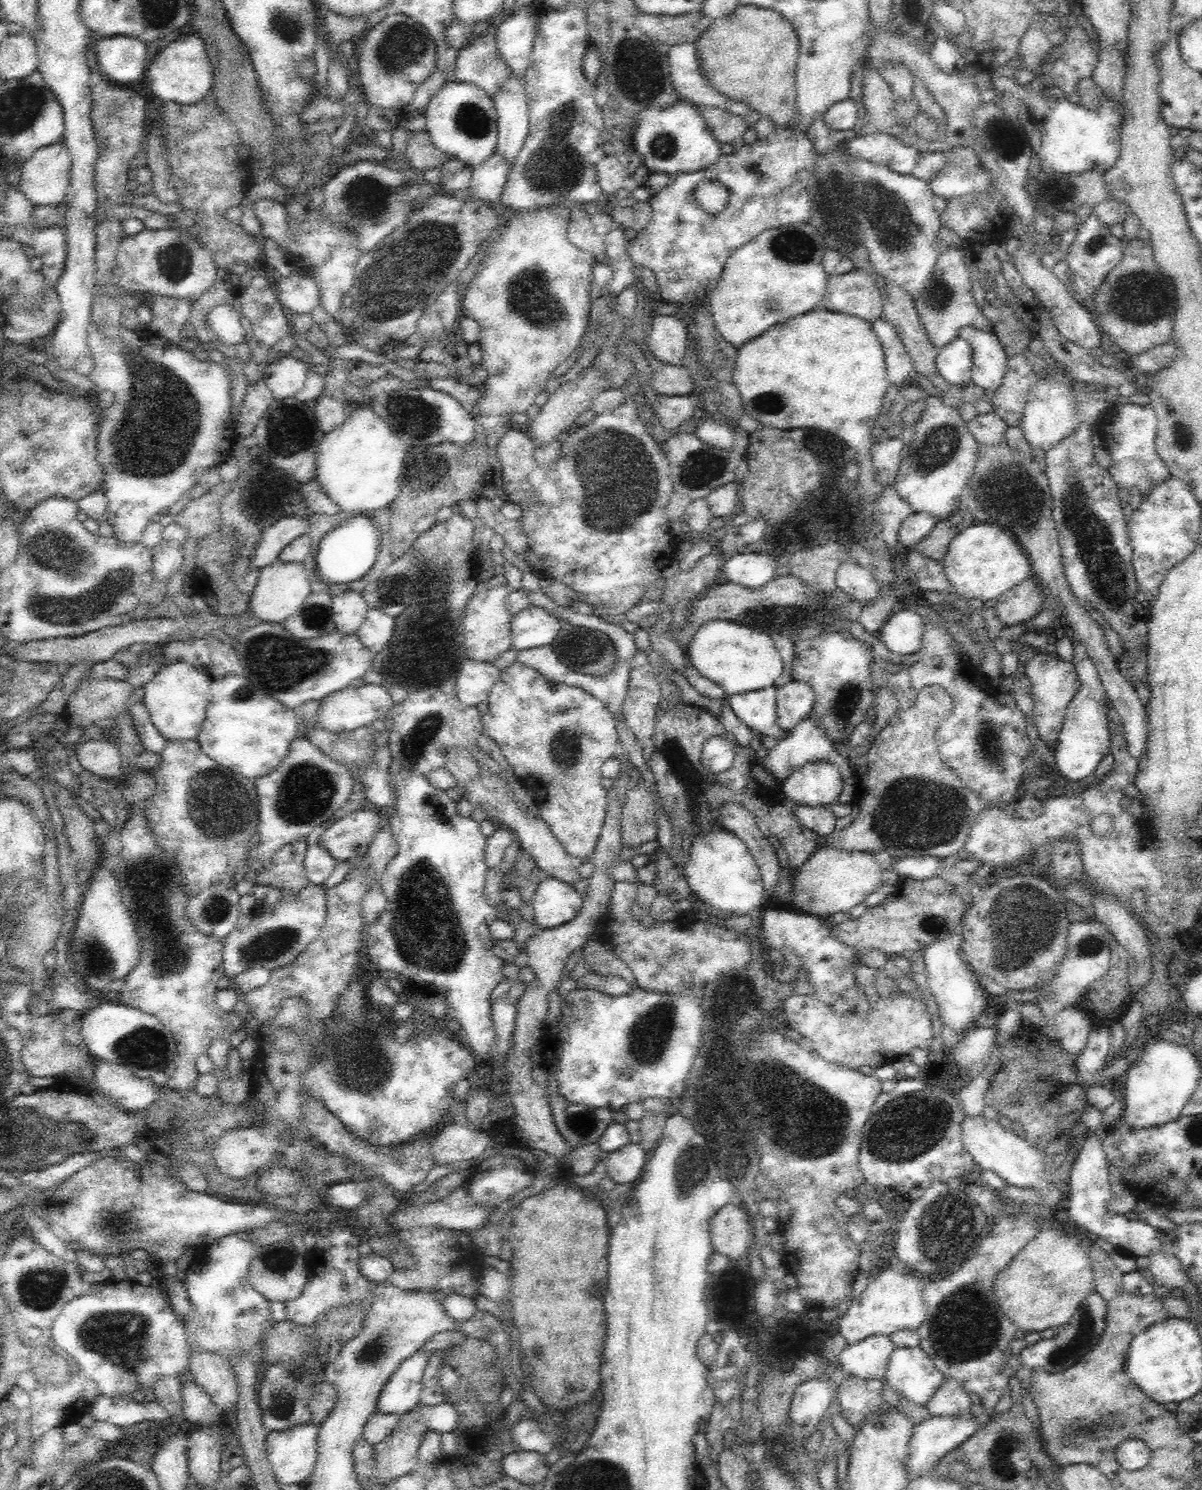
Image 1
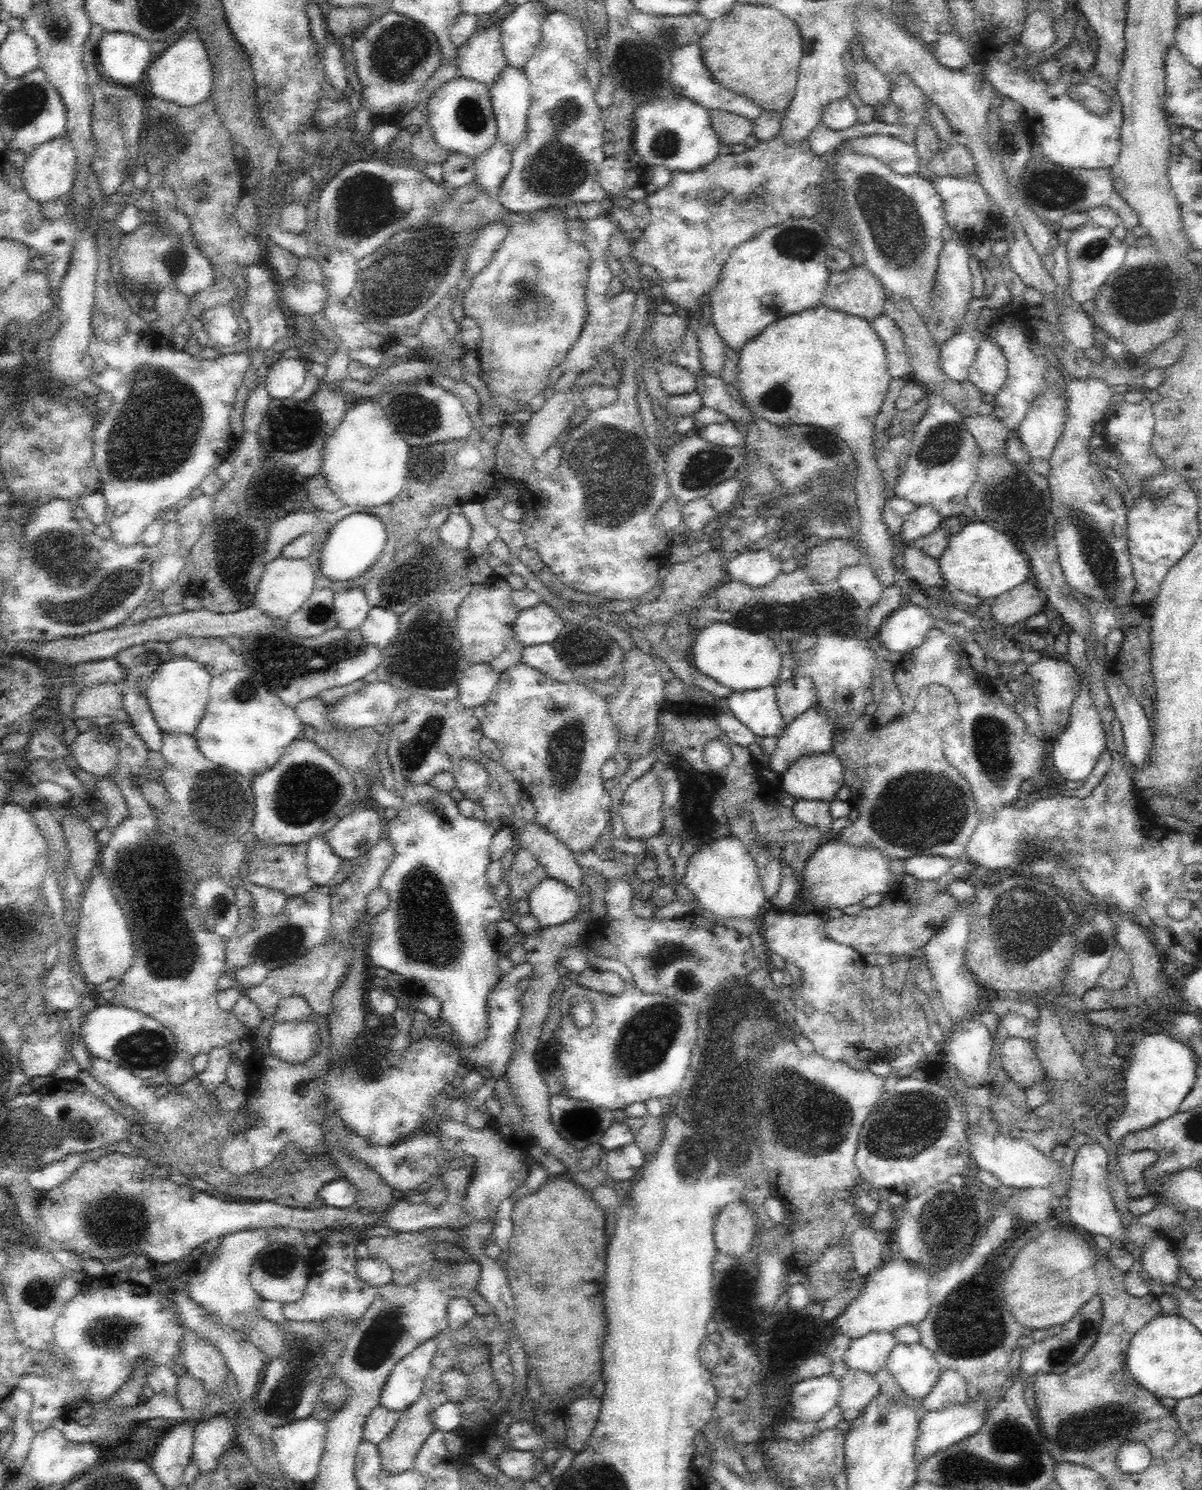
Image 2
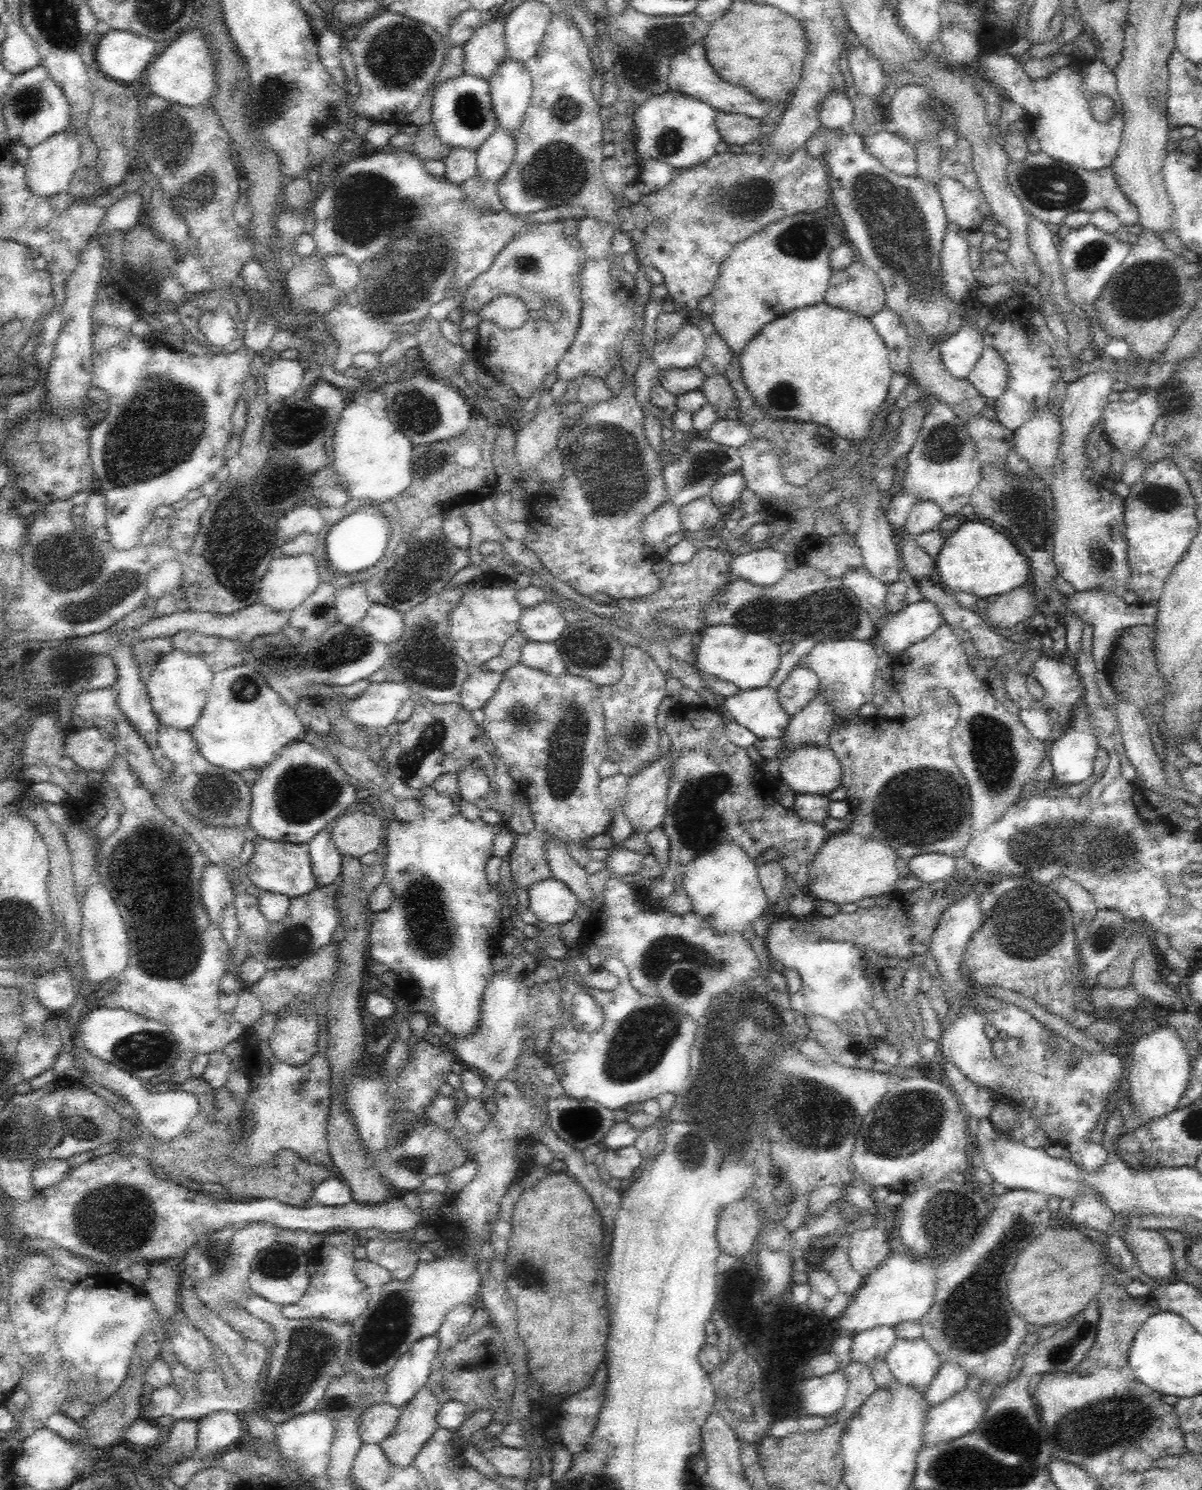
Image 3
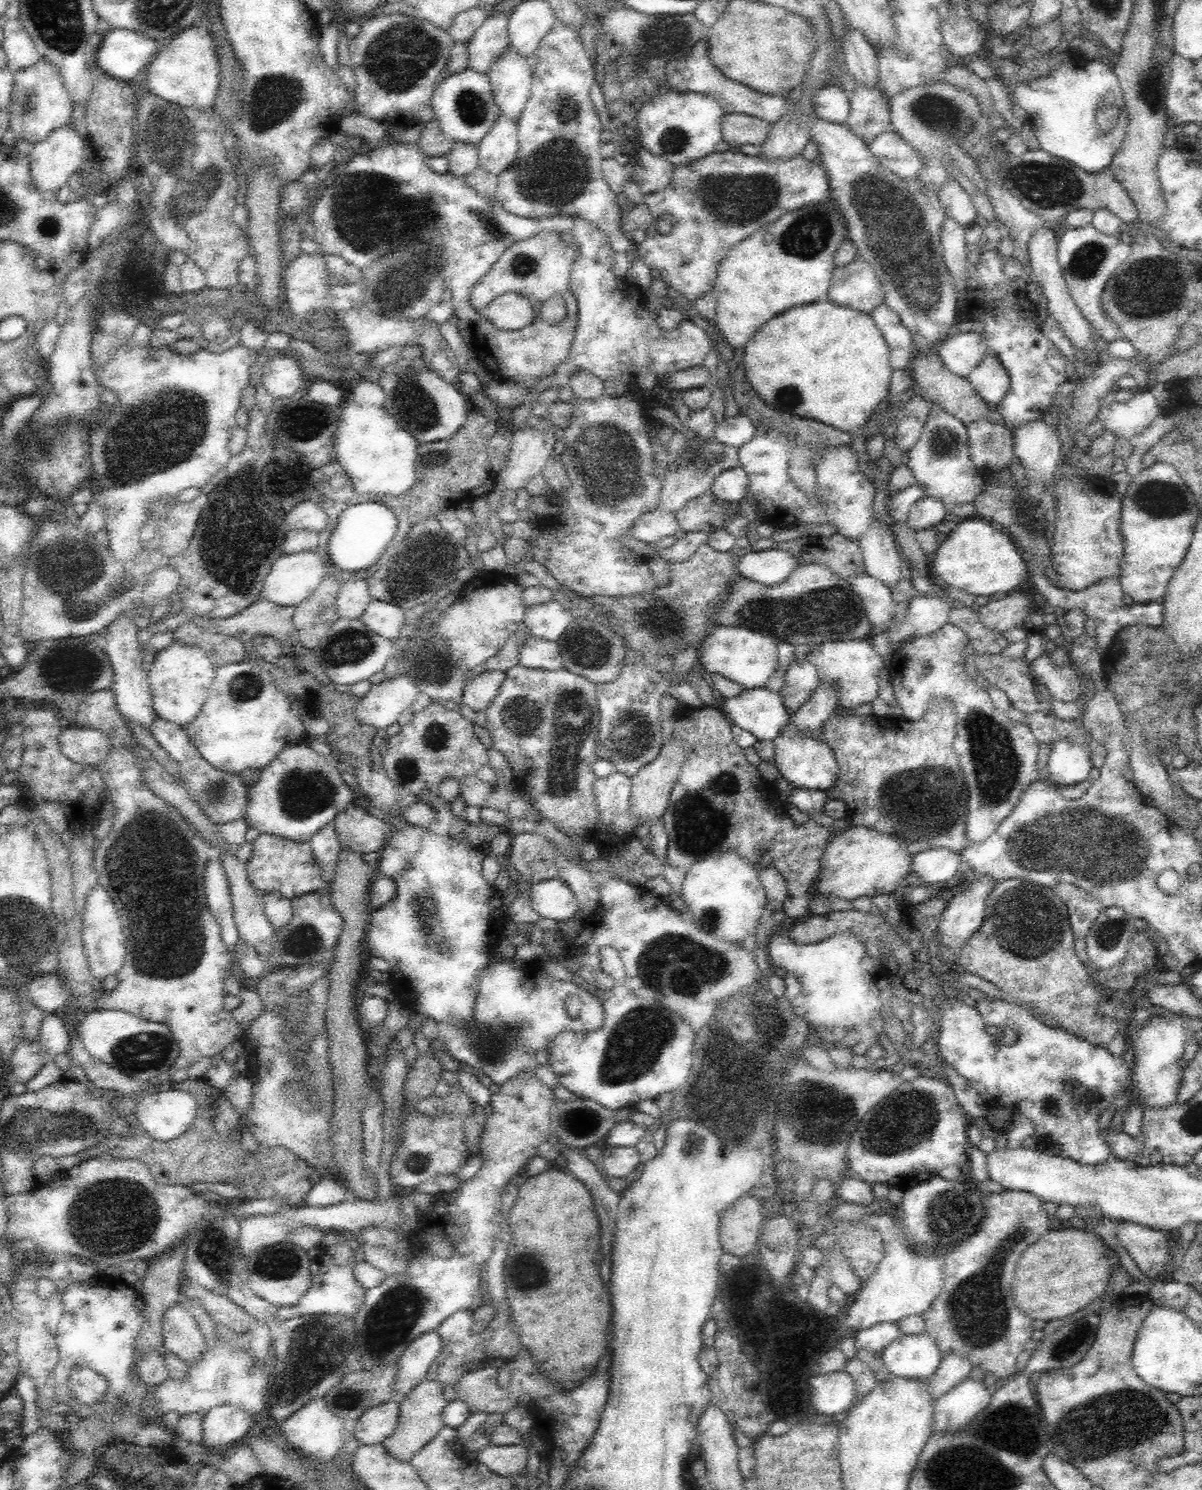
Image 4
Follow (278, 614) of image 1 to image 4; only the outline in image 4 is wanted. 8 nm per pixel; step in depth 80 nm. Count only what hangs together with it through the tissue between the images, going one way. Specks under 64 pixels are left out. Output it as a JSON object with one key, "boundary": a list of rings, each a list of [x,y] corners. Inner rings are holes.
{"boundary":[[[315,550],[284,554],[277,558],[263,582],[263,598],[283,607],[295,607],[306,600],[321,583],[327,571],[326,556]]]}

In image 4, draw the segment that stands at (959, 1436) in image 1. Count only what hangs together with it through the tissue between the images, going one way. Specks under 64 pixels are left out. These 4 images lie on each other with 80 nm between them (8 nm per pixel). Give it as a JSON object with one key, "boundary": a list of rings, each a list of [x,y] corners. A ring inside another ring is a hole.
{"boundary":[[[966,1378],[946,1391],[933,1405],[932,1433],[958,1430],[981,1414],[990,1405],[992,1390],[982,1381]]]}

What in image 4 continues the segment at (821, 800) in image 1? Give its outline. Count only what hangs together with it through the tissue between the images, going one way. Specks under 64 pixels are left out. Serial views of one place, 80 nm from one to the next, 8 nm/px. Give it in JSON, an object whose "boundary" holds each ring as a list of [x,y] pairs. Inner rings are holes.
{"boundary":[[[789,724],[778,735],[778,738],[775,738],[774,744],[773,758],[779,772],[794,788],[826,791],[831,786],[835,786],[839,775],[839,764],[830,745],[822,739],[818,739],[814,735],[806,735],[804,731]]]}

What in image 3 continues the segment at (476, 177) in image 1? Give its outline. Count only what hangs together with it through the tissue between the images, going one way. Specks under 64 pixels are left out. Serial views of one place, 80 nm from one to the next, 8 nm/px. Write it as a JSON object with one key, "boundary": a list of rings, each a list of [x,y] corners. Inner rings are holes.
{"boundary":[[[499,126],[477,150],[476,174],[480,179],[498,182],[510,168],[515,150],[515,136]]]}

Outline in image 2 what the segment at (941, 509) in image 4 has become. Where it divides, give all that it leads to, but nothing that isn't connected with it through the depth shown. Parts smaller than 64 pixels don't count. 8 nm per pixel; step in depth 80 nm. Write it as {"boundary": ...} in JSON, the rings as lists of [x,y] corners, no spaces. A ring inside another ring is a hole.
{"boundary":[[[917,506],[904,520],[900,532],[901,539],[913,544],[918,538],[932,534],[938,526],[941,526],[941,521],[942,518],[934,507]]]}

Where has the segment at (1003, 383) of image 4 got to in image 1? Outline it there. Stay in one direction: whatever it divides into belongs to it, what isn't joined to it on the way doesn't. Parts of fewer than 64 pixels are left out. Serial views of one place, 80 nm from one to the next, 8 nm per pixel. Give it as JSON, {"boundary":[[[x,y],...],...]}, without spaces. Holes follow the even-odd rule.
{"boundary":[[[965,326],[959,336],[968,341],[972,349],[971,382],[980,386],[987,394],[1002,385],[1007,369],[1008,356],[993,330],[980,330]]]}

